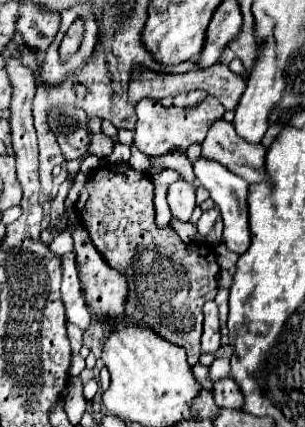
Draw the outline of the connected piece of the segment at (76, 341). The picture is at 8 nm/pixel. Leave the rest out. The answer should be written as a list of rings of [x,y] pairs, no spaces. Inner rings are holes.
[[[68,324],[68,338],[72,344],[72,354],[78,354],[80,346],[82,346],[82,330],[74,324]]]

